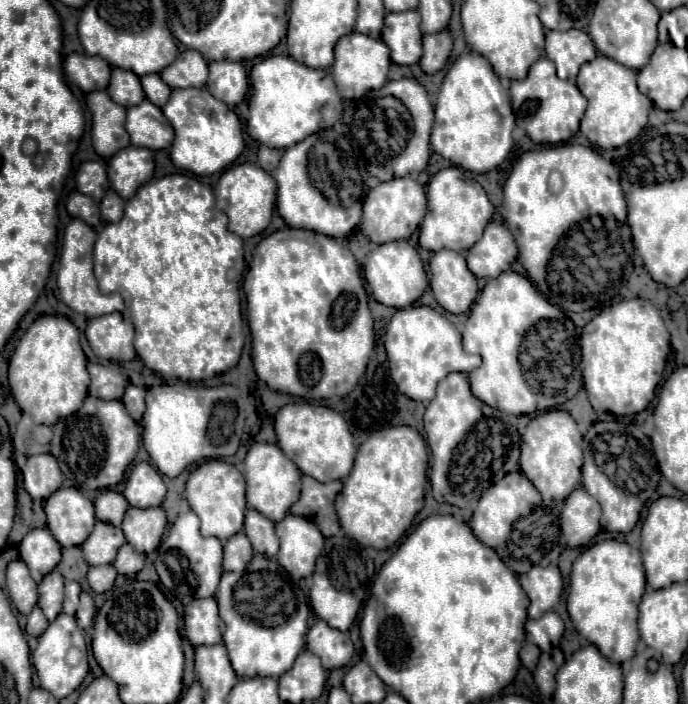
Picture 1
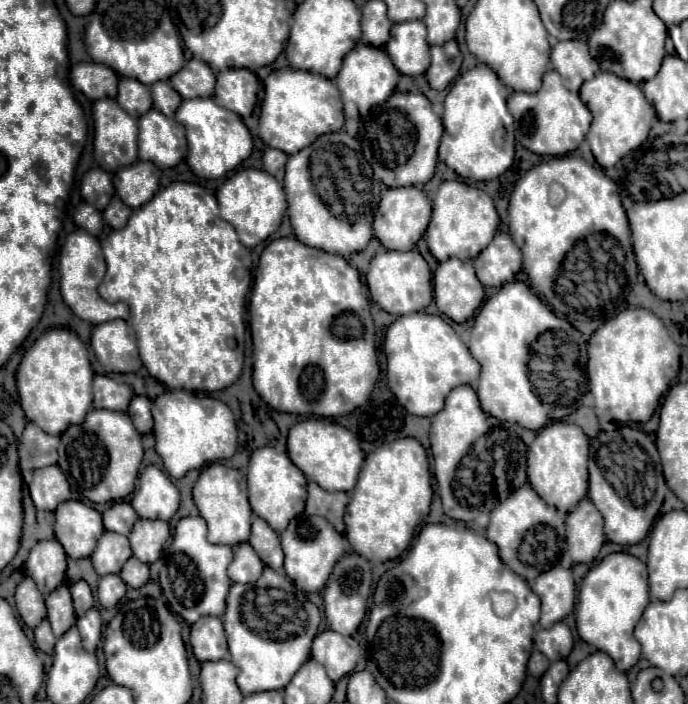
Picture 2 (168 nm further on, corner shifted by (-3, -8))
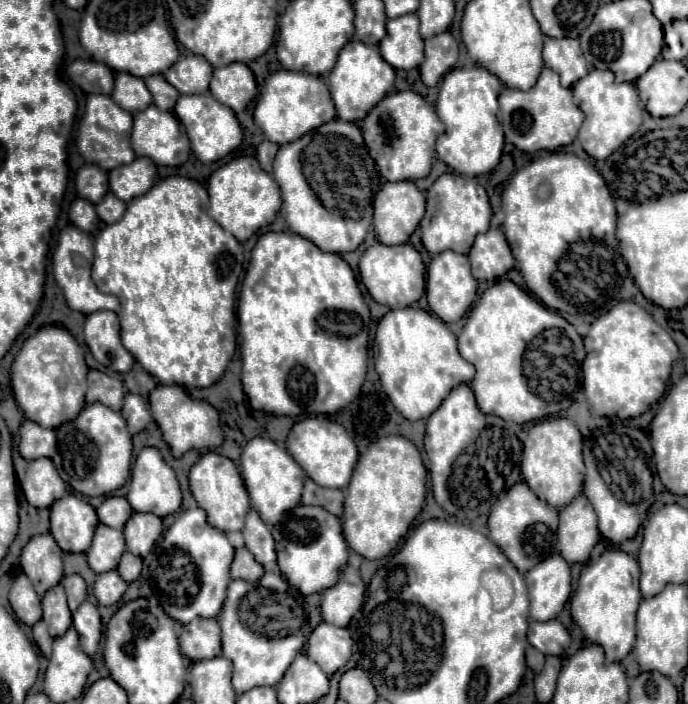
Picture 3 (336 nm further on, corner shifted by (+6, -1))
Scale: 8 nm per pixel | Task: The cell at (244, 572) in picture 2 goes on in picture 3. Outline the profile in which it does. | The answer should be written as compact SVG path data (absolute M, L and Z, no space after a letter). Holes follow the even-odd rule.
M239 548L235 552L235 560L233 560L233 566L231 566L233 578L241 578L245 582L259 582L263 574L265 574L263 566L253 558L253 554L249 554L249 550Z

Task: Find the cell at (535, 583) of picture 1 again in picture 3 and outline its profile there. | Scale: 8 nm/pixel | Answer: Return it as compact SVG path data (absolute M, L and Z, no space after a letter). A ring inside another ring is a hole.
M551 556L539 562L525 574L531 600L533 620L553 620L565 608L571 596L571 570L569 564L559 556Z

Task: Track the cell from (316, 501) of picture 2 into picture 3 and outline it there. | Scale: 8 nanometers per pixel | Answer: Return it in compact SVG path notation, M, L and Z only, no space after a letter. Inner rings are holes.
M307 478L305 480L305 488L303 488L303 504L321 506L321 508L329 510L331 514L341 516L341 510L343 510L343 492L341 490L331 490L331 488L317 486L311 478Z

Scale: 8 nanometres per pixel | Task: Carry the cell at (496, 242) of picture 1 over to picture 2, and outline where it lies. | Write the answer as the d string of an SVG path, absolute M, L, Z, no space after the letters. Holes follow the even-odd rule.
M496 233L492 243L472 261L484 287L502 287L522 267L522 253L508 233Z

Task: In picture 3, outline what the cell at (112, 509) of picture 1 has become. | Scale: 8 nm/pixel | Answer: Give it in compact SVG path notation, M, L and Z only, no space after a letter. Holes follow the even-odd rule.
M121 496L105 498L105 502L97 508L99 522L107 524L107 526L113 526L115 530L123 530L125 522L131 518L131 514L133 514L133 508Z

